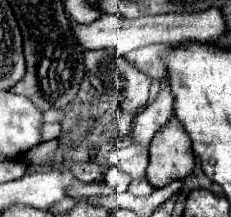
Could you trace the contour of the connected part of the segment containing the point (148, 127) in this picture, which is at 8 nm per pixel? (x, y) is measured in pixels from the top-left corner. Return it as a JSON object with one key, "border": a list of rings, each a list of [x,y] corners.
{"border":[[[166,83],[160,85],[158,97],[144,107],[144,111],[136,119],[134,127],[134,143],[148,145],[158,131],[160,125],[164,125],[170,119],[172,113],[172,101],[170,101],[170,87]]]}

